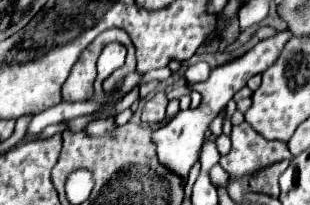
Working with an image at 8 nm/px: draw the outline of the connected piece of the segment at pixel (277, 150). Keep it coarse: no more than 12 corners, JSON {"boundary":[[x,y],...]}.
{"boundary":[[234,125],[222,167],[232,177],[292,159],[286,143]]}

